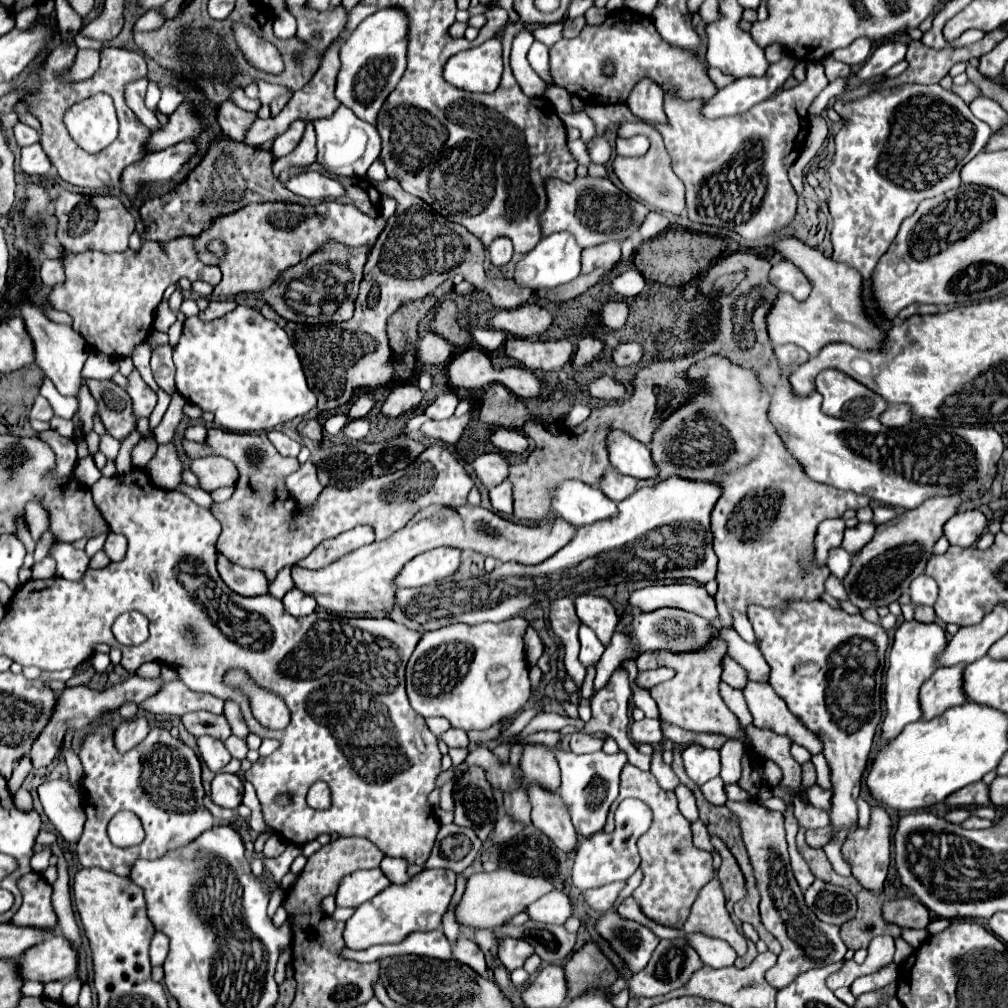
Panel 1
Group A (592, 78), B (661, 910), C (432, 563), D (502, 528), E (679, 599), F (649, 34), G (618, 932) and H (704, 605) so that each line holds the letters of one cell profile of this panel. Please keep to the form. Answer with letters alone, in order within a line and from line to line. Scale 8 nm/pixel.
A F
B
C
D
E H
G

